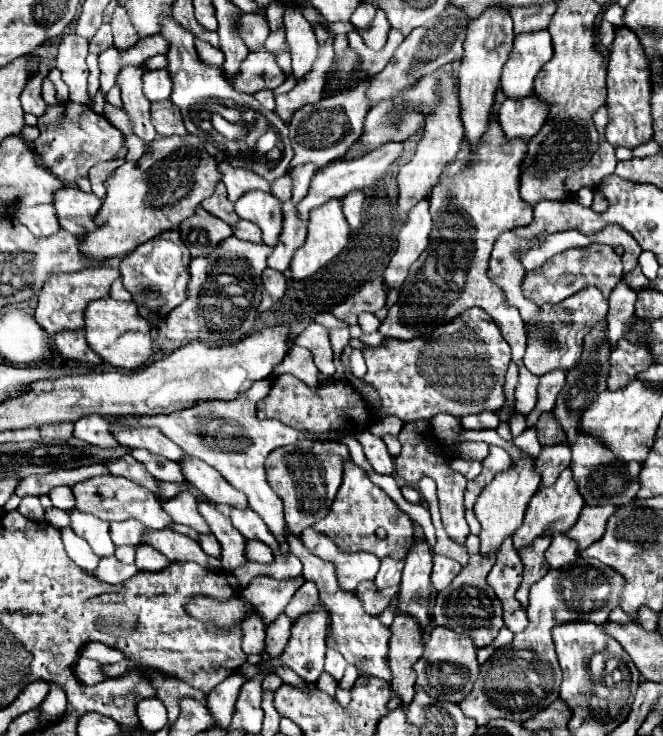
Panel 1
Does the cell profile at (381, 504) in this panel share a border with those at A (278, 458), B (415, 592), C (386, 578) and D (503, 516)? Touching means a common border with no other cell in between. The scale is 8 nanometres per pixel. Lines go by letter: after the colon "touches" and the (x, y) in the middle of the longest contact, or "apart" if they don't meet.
A: touches (336, 492)
B: touches (409, 550)
C: touches (393, 558)
D: apart

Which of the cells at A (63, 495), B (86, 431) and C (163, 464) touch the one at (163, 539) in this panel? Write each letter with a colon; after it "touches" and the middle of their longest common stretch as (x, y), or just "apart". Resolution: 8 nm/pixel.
A: apart
B: apart
C: apart

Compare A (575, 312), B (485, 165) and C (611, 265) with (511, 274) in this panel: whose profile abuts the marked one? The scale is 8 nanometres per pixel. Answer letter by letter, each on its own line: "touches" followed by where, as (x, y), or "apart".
A: touches (541, 312)
B: touches (495, 283)
C: touches (525, 293)

